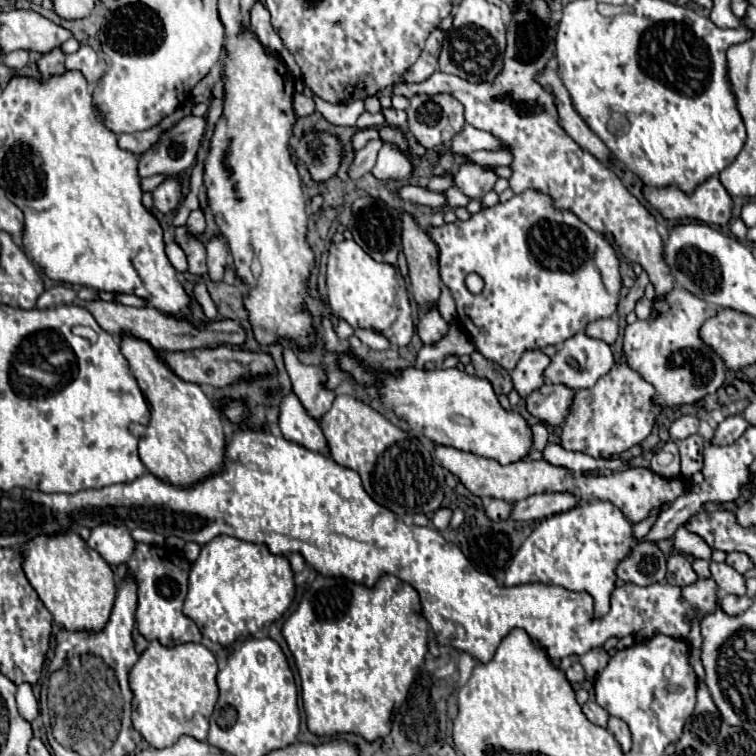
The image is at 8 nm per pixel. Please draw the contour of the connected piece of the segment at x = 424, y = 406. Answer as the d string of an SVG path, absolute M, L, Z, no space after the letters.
M405 367L401 379L387 377L383 385L367 387L365 393L379 399L381 405L395 413L399 421L407 423L413 433L423 435L431 443L471 451L495 459L501 465L525 459L533 447L533 433L527 419L521 413L515 413L515 409L503 409L493 385L485 377L467 375L459 369L421 371Z

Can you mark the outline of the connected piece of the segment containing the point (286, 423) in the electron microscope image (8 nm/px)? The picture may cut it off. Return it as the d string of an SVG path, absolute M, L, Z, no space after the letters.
M287 393L281 399L281 415L279 415L279 427L283 431L283 437L299 443L311 451L327 451L327 441L323 437L323 431L319 427L319 421L313 419L299 397L295 393Z

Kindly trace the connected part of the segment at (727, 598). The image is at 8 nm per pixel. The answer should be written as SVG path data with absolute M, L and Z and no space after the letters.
M723 593L721 595L721 609L727 615L741 615L751 607L753 599L749 597L739 597L739 595L731 595L731 593Z

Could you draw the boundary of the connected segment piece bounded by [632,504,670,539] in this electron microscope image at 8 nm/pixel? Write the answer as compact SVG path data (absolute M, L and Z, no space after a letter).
M662 504L660 507L655 508L654 510L651 511L650 515L642 522L638 524L634 524L632 526L633 528L633 535L636 539L641 539L651 529L653 524L655 523L656 519L659 517L660 513L663 510L666 510L670 507L670 504Z

